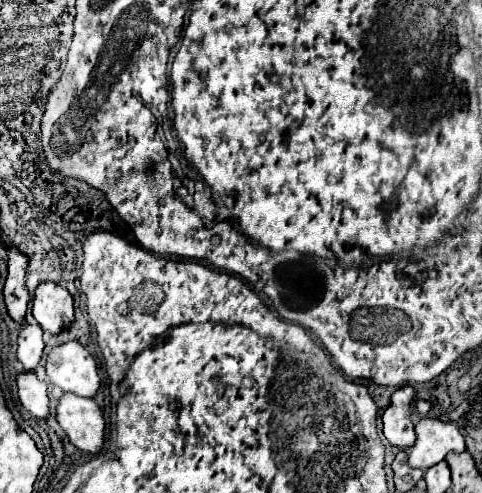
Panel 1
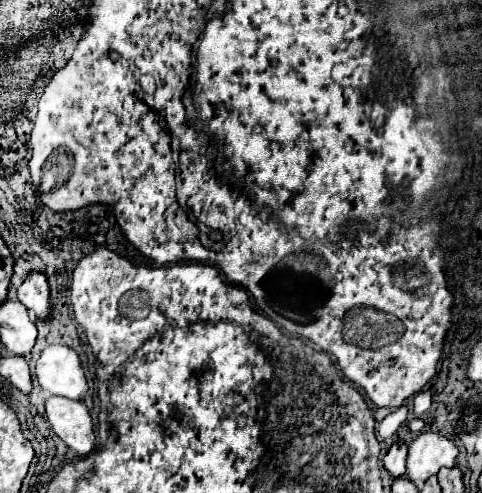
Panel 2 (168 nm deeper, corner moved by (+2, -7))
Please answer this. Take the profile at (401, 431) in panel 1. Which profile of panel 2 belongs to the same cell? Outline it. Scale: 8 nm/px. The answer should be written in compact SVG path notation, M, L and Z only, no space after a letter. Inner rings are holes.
M393 443L387 451L387 455L383 457L383 465L385 469L393 475L393 477L401 477L405 473L405 463L407 463L407 445L399 445L399 443Z

